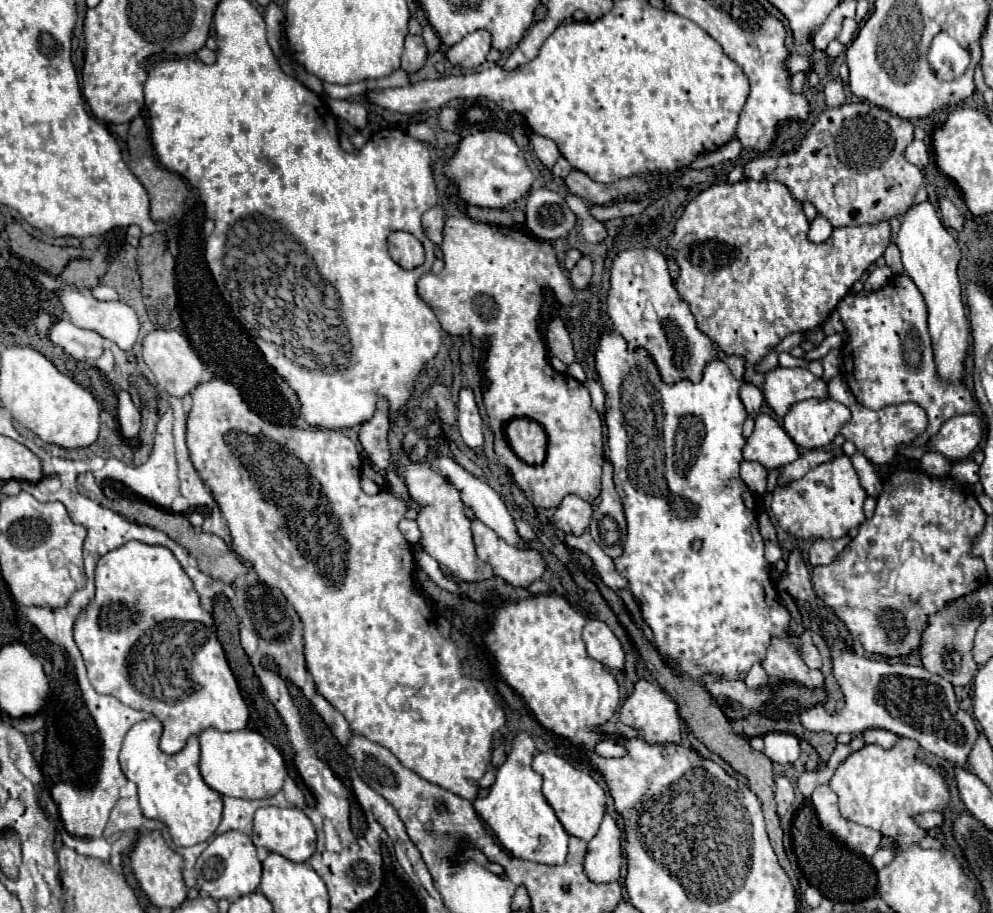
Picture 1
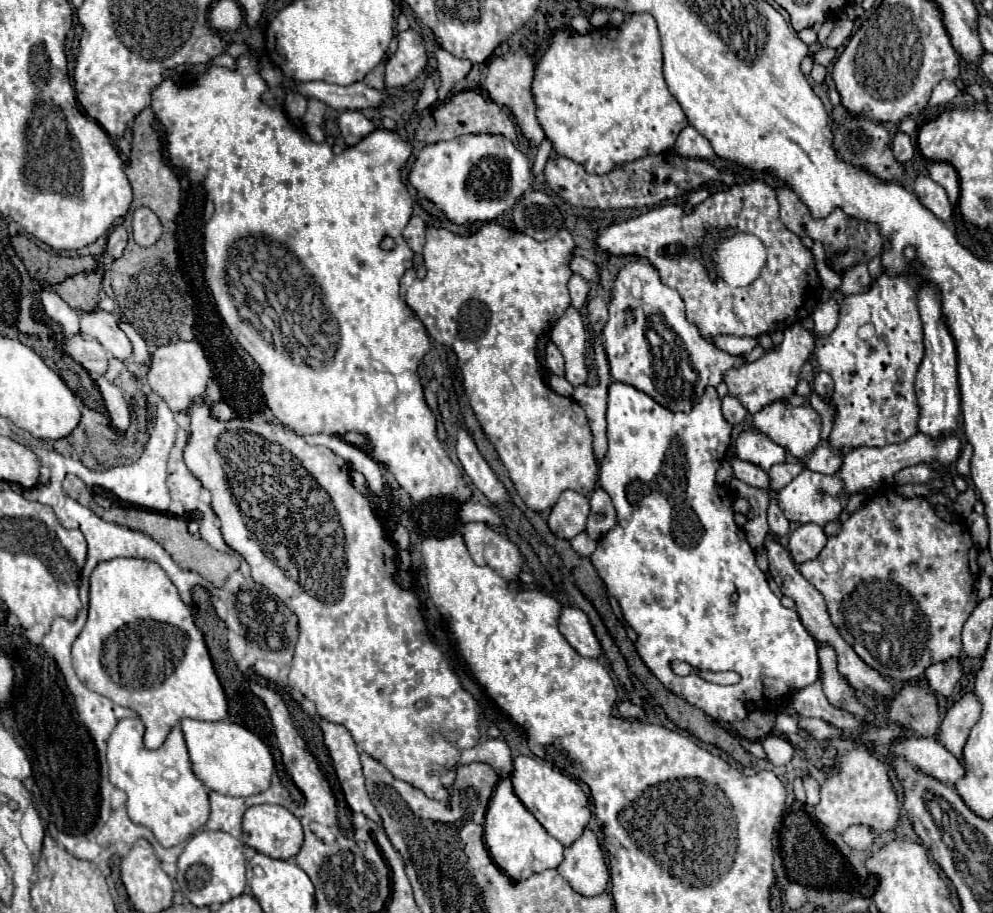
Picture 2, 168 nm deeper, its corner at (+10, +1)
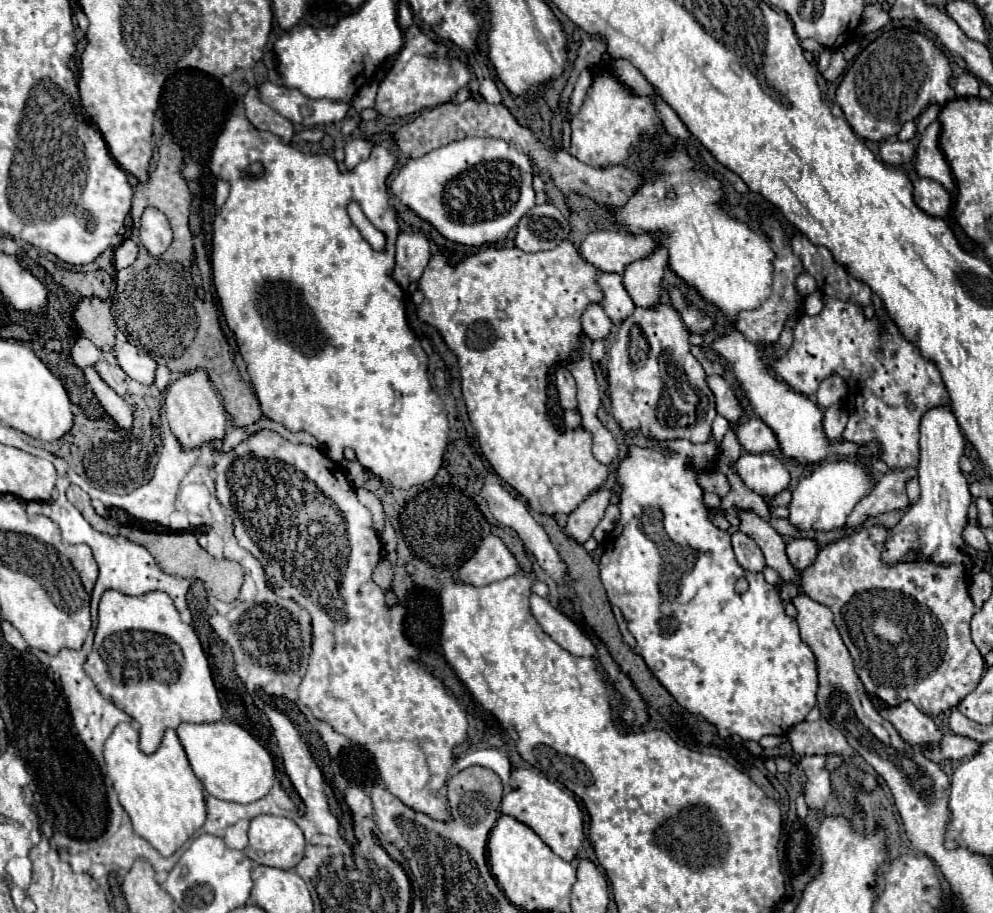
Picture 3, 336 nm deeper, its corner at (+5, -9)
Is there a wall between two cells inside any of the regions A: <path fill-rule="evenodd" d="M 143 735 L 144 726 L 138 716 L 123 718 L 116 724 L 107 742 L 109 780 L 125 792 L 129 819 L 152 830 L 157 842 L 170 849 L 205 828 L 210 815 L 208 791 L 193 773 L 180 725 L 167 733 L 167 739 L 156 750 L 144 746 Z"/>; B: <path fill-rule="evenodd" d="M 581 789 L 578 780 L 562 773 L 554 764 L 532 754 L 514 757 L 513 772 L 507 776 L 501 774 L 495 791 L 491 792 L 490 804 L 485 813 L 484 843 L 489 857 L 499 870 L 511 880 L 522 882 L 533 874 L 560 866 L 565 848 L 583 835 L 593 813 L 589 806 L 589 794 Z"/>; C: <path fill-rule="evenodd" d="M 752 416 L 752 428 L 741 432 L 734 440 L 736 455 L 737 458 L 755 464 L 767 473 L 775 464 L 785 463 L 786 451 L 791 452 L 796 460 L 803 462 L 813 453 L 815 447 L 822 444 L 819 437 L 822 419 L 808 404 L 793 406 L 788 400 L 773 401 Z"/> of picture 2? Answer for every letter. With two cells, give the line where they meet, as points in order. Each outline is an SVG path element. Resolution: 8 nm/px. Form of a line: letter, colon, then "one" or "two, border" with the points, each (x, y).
A: one
B: two, border (510, 775), (510, 783), (514, 795), (538, 823), (564, 848)
C: two, border (750, 428), (764, 433), (786, 450)

